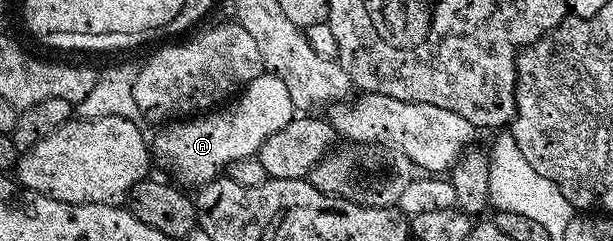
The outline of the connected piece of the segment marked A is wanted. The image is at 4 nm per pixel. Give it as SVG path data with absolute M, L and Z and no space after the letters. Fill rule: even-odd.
M264 72L239 91L226 108L216 108L202 116L175 120L164 125L152 137L149 149L156 167L160 166L180 187L206 186L231 162L258 155L261 144L296 117L297 111L289 96L289 88L276 74ZM227 109L228 110L223 110ZM221 169L221 170L219 170ZM192 186L192 187L191 187Z

